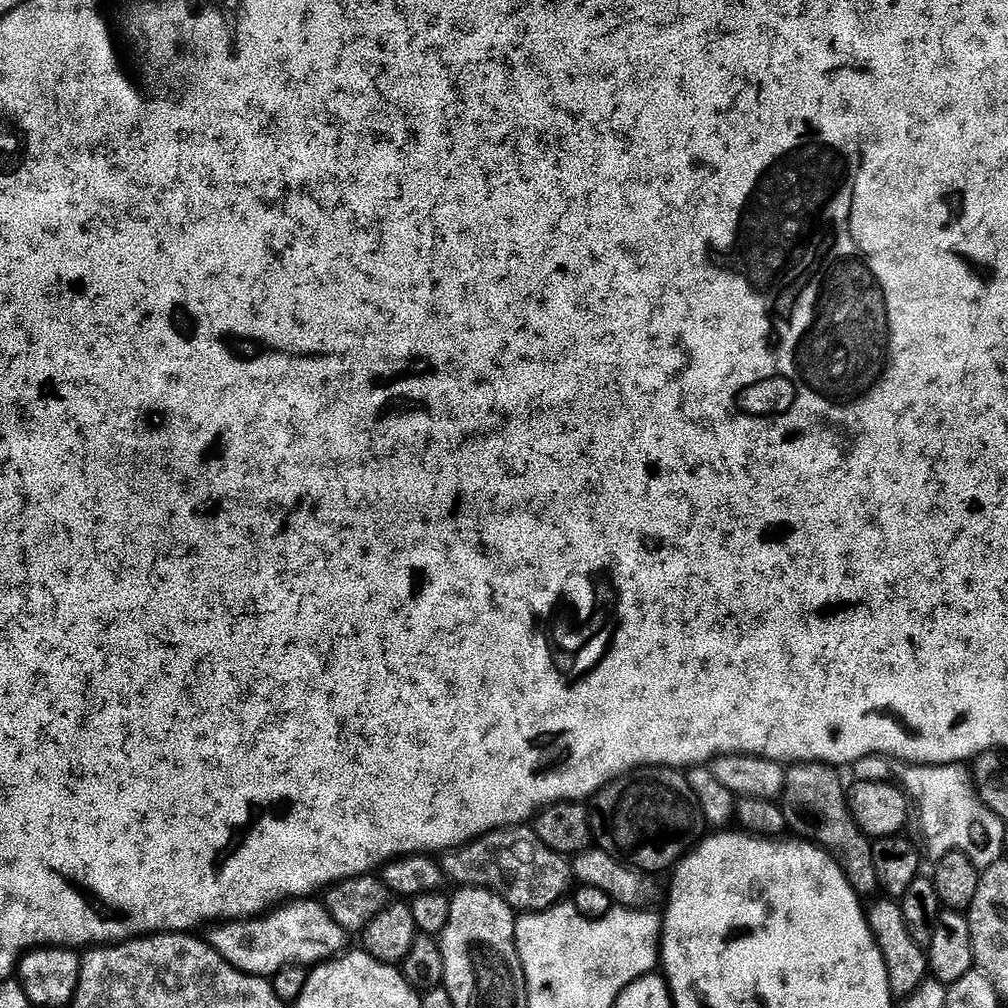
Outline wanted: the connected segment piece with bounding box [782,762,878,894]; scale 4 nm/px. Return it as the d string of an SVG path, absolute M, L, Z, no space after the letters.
M800 762L787 769L784 777L784 794L782 807L784 816L788 819L789 829L797 832L799 839L804 842L811 842L817 848L824 849L829 856L835 860L836 865L842 869L844 876L856 889L857 893L876 892L876 871L872 861L872 844L869 837L861 832L860 827L852 819L852 813L848 810L848 798L846 795L846 784L840 781L840 776L835 767L824 762Z

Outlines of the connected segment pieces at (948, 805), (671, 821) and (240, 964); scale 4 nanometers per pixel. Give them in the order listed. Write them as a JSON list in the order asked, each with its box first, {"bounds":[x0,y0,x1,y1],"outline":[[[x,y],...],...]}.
[{"bounds":[906,766,1005,870],"outline":[[[920,766],[915,769],[916,784],[906,788],[910,804],[920,815],[920,832],[928,843],[928,852],[933,861],[940,860],[951,852],[961,852],[974,862],[978,869],[985,870],[1005,855],[1005,821],[992,812],[980,799],[973,777],[963,772],[960,766]]]},{"bounds":[598,766,706,874],"outline":[[[659,766],[637,770],[627,778],[600,789],[598,800],[601,800],[599,851],[616,856],[619,852],[617,840],[620,843],[619,855],[629,868],[637,872],[661,874],[675,869],[706,835],[706,821],[696,803],[696,795],[692,793],[687,775],[680,770]]]},{"bounds":[207,898,350,978],"outline":[[[300,898],[295,902],[285,903],[283,906],[269,911],[263,918],[224,922],[213,927],[209,932],[212,933],[207,933],[208,943],[212,945],[215,952],[222,954],[222,958],[226,958],[226,962],[230,962],[230,966],[251,976],[265,978],[272,978],[284,968],[296,965],[315,966],[321,962],[327,962],[341,955],[346,948],[344,943],[350,940],[349,933],[345,932],[342,926],[338,926],[338,922],[334,922],[334,918],[329,914],[327,908],[316,898]]]}]

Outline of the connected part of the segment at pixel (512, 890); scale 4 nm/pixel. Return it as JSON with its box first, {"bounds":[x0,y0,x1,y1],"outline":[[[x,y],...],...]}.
{"bounds":[442,826,574,914],"outline":[[[509,826],[487,832],[483,838],[463,845],[459,850],[449,851],[443,857],[442,867],[449,881],[457,880],[460,886],[489,888],[520,914],[545,912],[561,903],[574,884],[571,863],[547,848],[528,826]]]}

